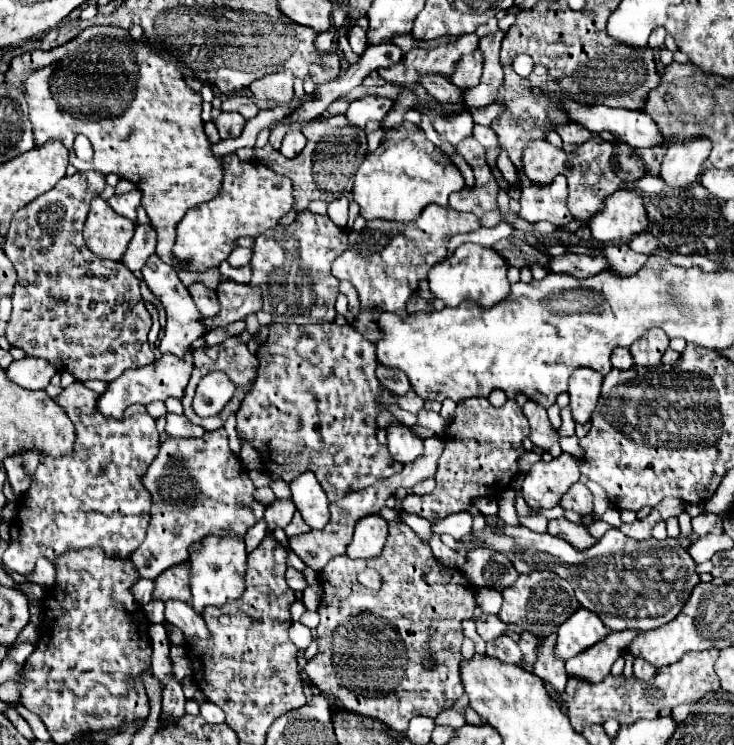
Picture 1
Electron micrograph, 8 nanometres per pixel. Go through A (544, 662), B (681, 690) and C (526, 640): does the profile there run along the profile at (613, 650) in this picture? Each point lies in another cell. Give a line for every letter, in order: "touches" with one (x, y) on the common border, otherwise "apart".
A: touches (565, 669)
B: touches (587, 680)
C: apart

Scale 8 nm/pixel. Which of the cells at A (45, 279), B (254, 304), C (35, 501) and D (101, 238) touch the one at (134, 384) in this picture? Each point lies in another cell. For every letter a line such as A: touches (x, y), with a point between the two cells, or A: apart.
A: touches (132, 368)
B: apart
C: touches (114, 416)
D: apart

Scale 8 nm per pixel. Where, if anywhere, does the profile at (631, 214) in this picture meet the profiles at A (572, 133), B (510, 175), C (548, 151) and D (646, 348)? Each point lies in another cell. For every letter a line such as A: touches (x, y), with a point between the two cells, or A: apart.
A: apart
B: apart
C: touches (603, 206)
D: apart

